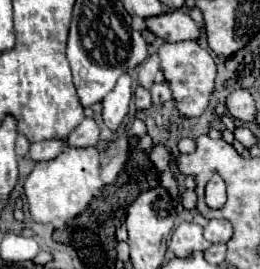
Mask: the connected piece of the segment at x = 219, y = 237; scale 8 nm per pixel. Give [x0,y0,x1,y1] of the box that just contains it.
[205,220,233,242]

